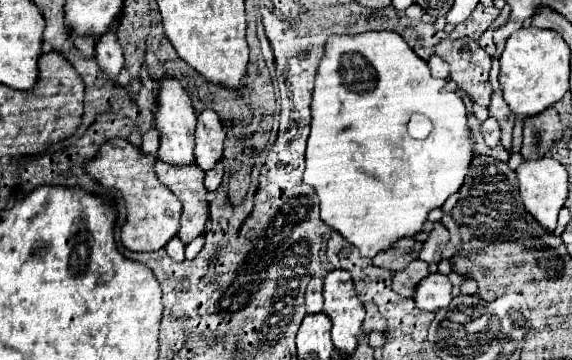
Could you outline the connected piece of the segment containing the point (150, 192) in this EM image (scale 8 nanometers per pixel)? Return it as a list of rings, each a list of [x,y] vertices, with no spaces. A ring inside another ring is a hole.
[[[128,140],[106,142],[100,154],[86,162],[86,172],[106,188],[118,188],[126,200],[128,220],[122,226],[122,244],[132,252],[154,252],[168,244],[178,234],[182,202],[158,180],[154,172],[156,156],[144,154]]]

